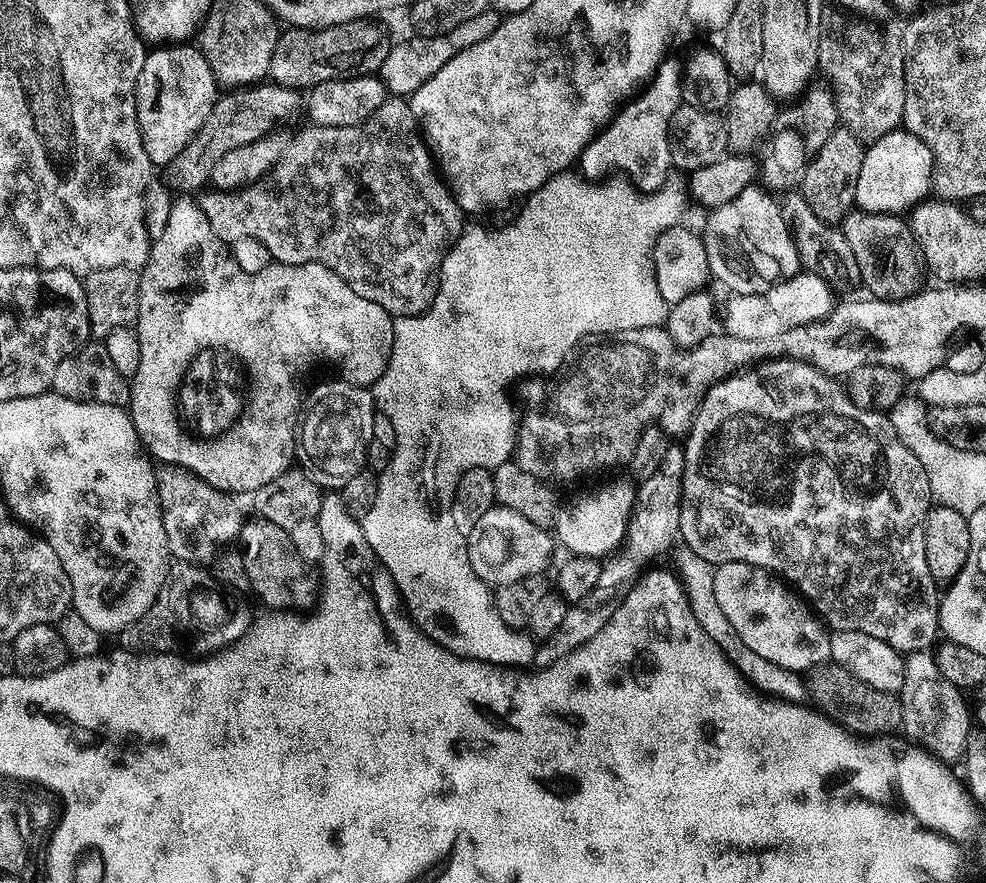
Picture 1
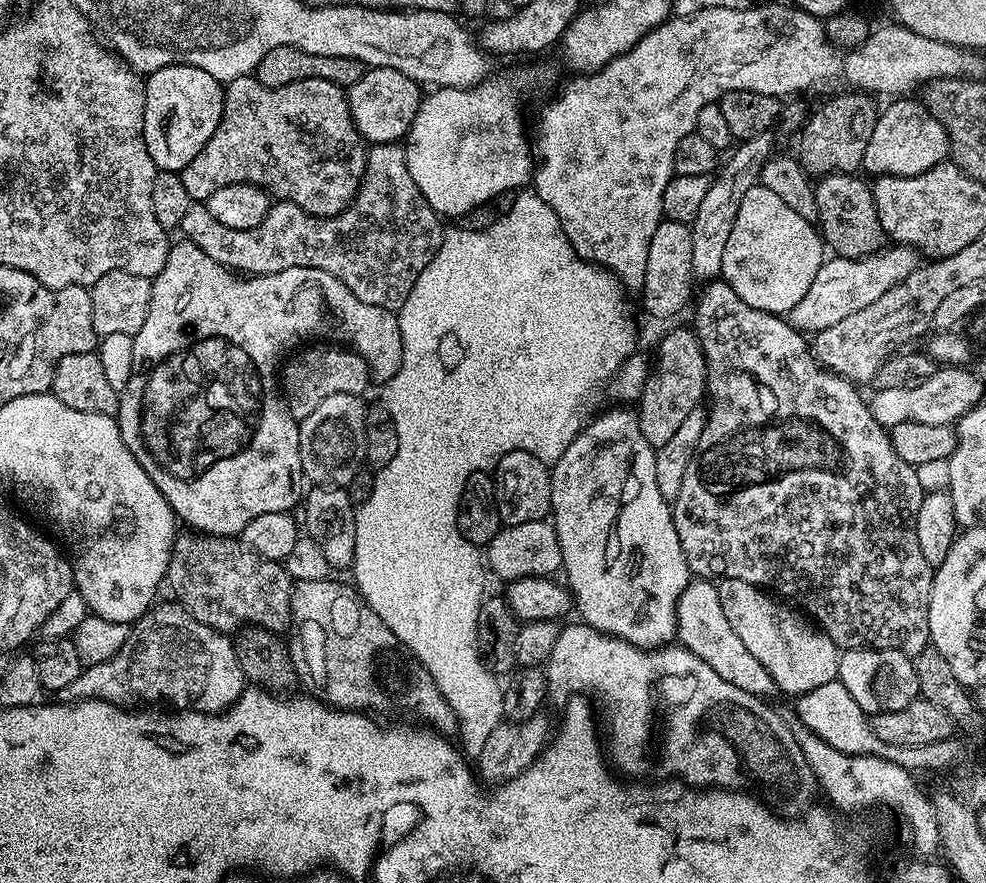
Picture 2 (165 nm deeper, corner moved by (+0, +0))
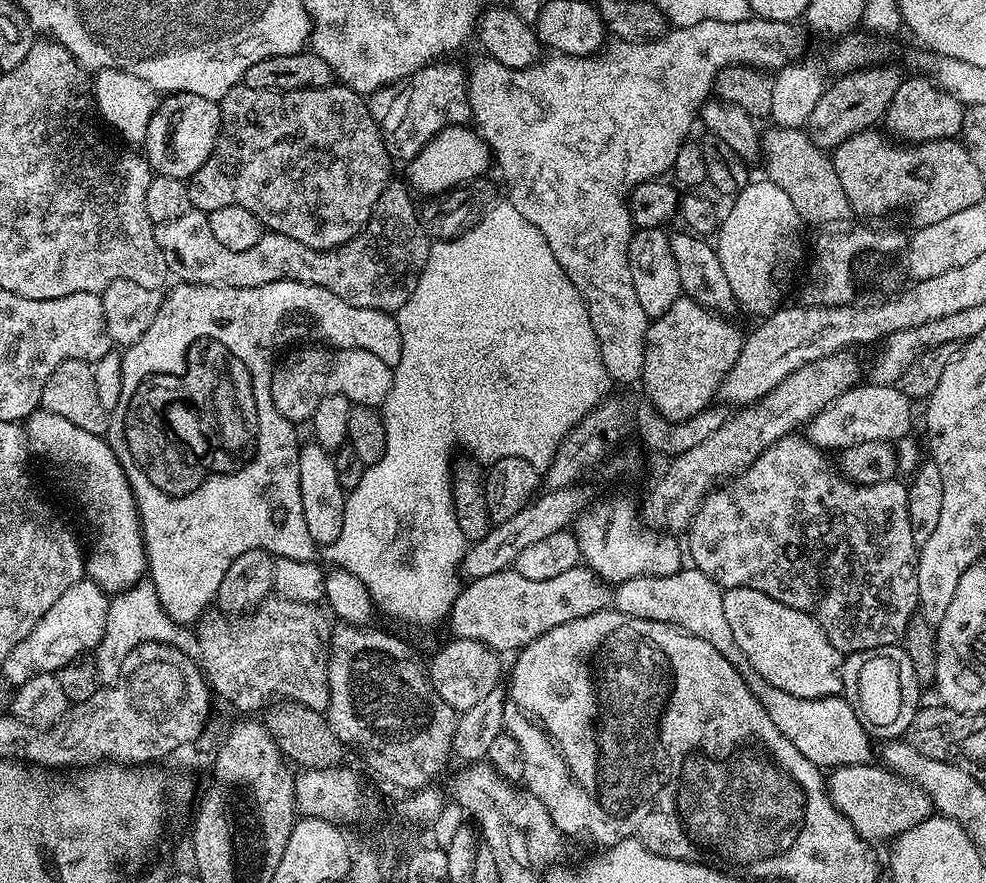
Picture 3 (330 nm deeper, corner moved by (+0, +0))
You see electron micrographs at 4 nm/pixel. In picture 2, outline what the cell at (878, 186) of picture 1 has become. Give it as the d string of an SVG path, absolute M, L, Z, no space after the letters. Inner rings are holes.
M896 98L888 109L876 117L874 134L866 142L866 154L862 165L869 177L877 176L913 176L930 170L935 164L945 163L948 156L948 139L933 116L924 109L919 99Z

